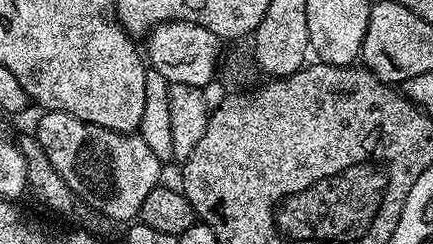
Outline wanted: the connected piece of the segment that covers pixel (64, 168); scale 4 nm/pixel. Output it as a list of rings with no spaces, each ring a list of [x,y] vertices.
[[[51,110],[40,115],[35,135],[55,172],[63,178],[83,203],[90,202],[101,214],[117,222],[136,219],[147,192],[162,181],[162,159],[157,158],[140,134],[120,134],[111,128],[99,128],[90,122]]]

